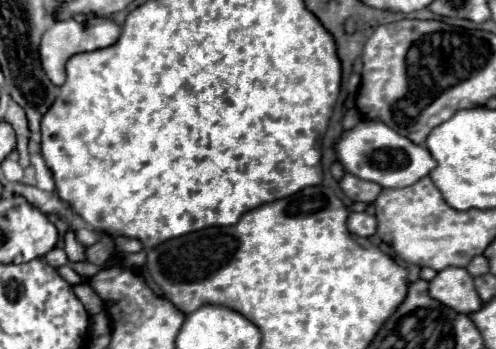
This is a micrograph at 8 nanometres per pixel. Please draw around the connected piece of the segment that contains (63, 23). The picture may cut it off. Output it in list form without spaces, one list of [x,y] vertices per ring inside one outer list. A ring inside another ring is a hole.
[[[94,16],[92,18],[92,26],[88,26],[84,22],[80,24],[74,18],[56,20],[44,32],[42,42],[40,42],[40,60],[42,60],[42,68],[44,68],[46,76],[50,78],[52,84],[62,86],[64,84],[64,78],[66,78],[64,64],[68,62],[68,58],[72,58],[74,54],[80,54],[80,52],[92,52],[92,50],[108,48],[108,46],[112,46],[120,38],[120,32],[122,32],[122,28],[116,22],[112,22],[110,18],[100,18],[100,16]]]

